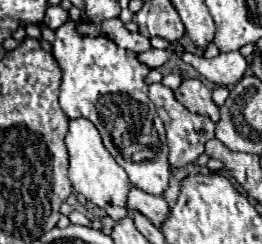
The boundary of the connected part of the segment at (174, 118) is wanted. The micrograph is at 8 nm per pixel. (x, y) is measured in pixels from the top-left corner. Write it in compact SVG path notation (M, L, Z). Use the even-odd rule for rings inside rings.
M162 83L158 85L150 85L150 101L156 105L156 111L166 127L166 141L170 147L170 165L172 167L184 167L192 161L196 161L202 153L204 153L204 145L206 141L210 141L214 137L214 123L208 117L190 113L180 101L176 101L176 95L172 89L164 87Z

